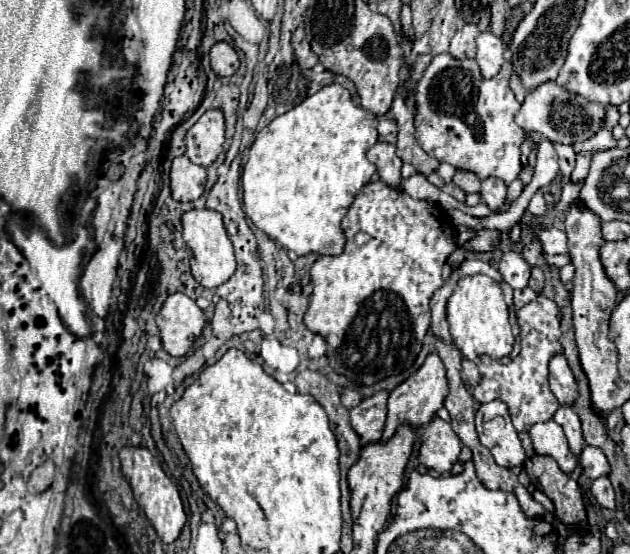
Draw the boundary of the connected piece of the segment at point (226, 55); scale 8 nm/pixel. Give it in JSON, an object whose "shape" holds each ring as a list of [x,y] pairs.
{"shape":[[[218,42],[212,46],[210,50],[210,66],[214,70],[214,74],[218,76],[232,76],[238,70],[238,54],[236,50],[226,44],[226,42]]]}

